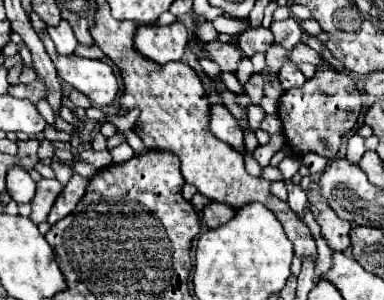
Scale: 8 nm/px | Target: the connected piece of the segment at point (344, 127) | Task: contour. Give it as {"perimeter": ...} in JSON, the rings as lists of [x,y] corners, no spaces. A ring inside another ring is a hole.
{"perimeter":[[[323,60],[323,64],[317,66],[313,78],[309,78],[301,88],[289,90],[279,98],[277,108],[283,120],[287,146],[295,154],[317,152],[319,156],[335,158],[341,146],[341,134],[355,128],[361,114],[361,90],[349,74],[337,72],[333,64]],[[323,142],[327,148],[323,148]]]}

